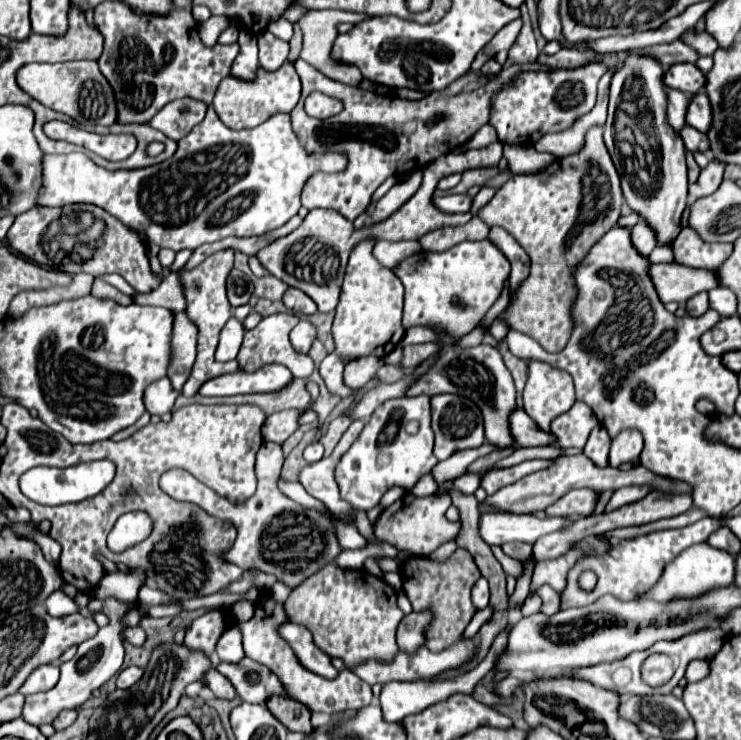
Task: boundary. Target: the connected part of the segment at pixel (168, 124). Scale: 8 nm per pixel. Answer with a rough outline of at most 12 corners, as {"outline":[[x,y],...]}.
{"outline":[[193,98],[167,104],[150,121],[181,140],[205,118],[207,104]]}

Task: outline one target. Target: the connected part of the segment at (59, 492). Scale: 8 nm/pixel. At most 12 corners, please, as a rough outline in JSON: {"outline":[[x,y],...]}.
{"outline":[[115,465],[27,470],[21,492],[57,506],[99,494]]}

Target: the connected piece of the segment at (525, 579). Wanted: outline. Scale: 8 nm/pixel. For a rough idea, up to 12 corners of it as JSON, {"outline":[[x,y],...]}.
{"outline":[[525,564],[525,574],[517,578],[511,608],[529,596],[533,564]]}

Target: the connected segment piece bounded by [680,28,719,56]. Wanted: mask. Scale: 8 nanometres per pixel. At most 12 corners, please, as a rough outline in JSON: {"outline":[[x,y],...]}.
{"outline":[[694,28],[680,40],[691,44],[701,56],[713,56],[719,44],[706,31]]}

